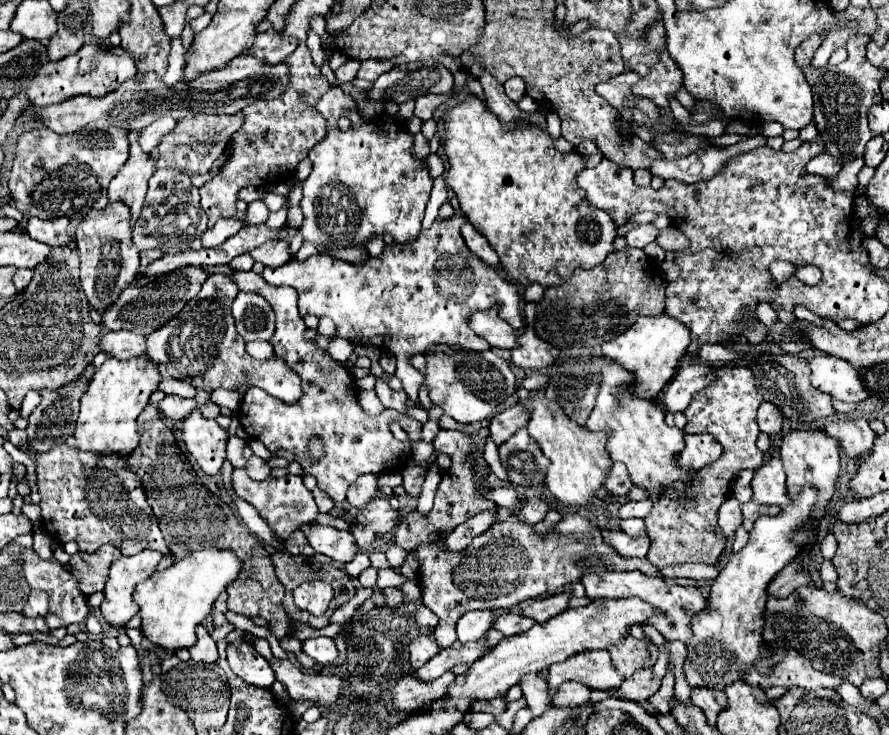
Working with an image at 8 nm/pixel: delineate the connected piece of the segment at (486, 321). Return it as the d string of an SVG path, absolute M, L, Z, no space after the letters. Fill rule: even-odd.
M492 310L474 312L468 318L468 326L494 348L516 348L518 338L514 334L514 328L508 322L500 320L500 316L496 316L496 312Z

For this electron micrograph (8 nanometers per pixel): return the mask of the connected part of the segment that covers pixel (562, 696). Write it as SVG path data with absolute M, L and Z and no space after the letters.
M564 682L562 686L556 688L554 694L554 706L564 706L564 708L582 706L588 700L590 700L590 688L580 682Z

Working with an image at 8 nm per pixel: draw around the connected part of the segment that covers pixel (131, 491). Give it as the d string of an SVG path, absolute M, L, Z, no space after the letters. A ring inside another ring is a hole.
M58 444L50 452L34 456L38 470L38 494L42 496L44 530L60 544L78 542L80 550L96 552L102 544L114 544L124 556L146 548L168 556L168 546L156 516L146 502L140 478L126 468L126 458L92 456Z

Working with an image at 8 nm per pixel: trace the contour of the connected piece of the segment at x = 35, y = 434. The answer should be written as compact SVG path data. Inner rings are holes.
M88 366L80 378L72 380L60 390L40 390L42 404L28 418L28 446L36 440L64 442L72 436L80 398L88 388L88 376L92 374L94 368Z

